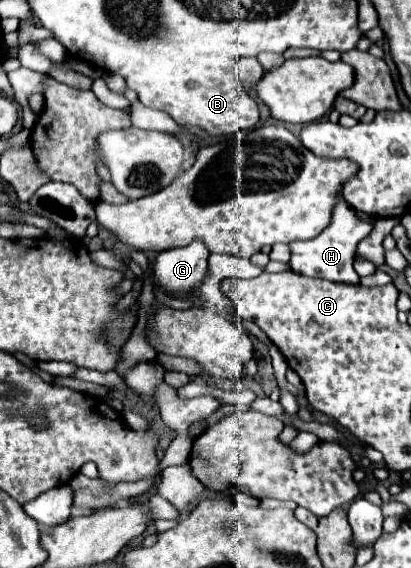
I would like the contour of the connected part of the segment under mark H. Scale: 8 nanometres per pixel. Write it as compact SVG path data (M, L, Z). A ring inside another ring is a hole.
M340 201L334 207L332 223L316 239L290 243L290 249L292 249L290 267L292 267L294 273L302 273L302 275L308 275L308 277L320 277L320 279L338 281L338 283L360 283L360 275L354 271L352 261L354 261L354 255L356 255L356 245L372 229L374 229L374 223L360 221L356 217L354 209L346 201Z

